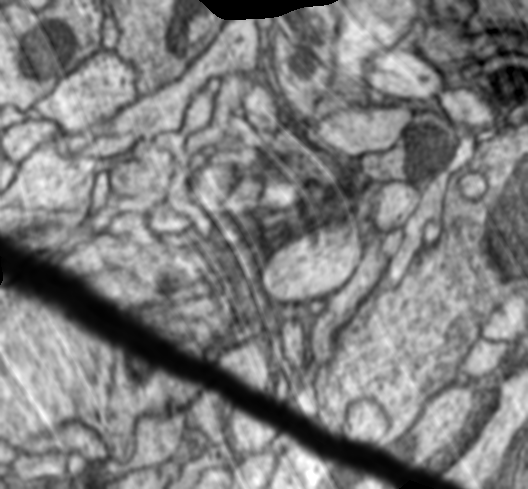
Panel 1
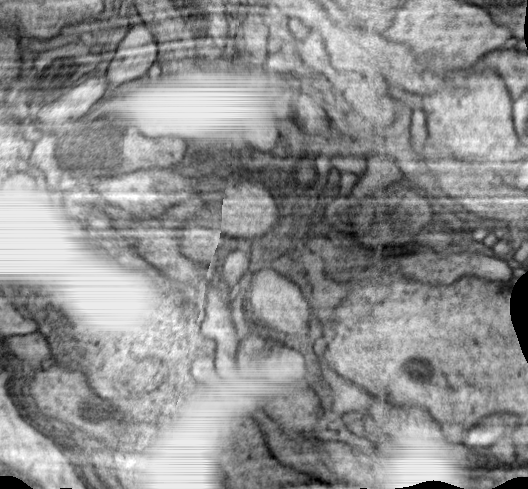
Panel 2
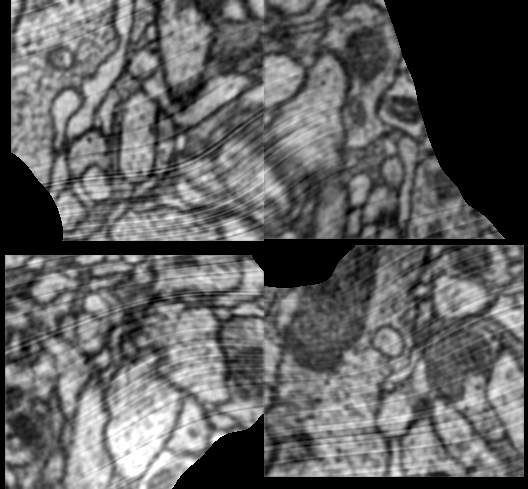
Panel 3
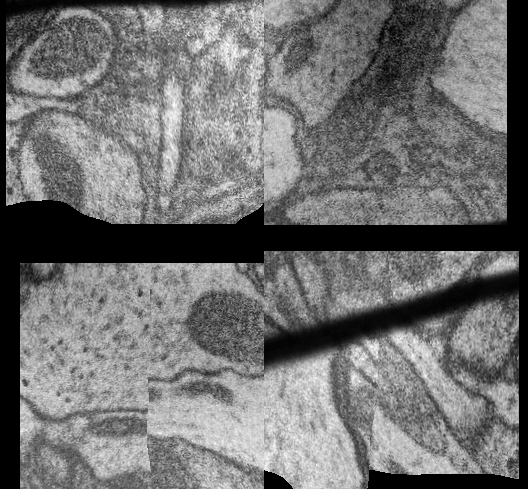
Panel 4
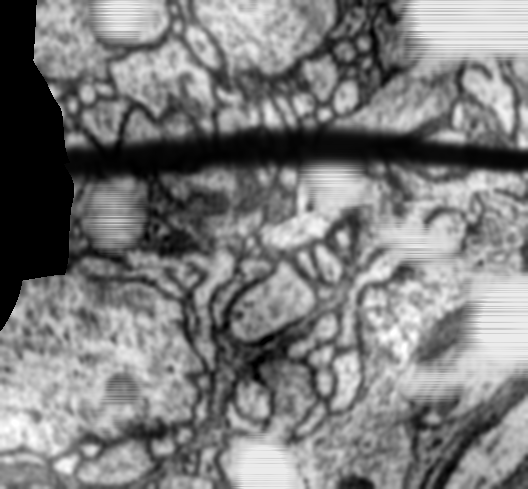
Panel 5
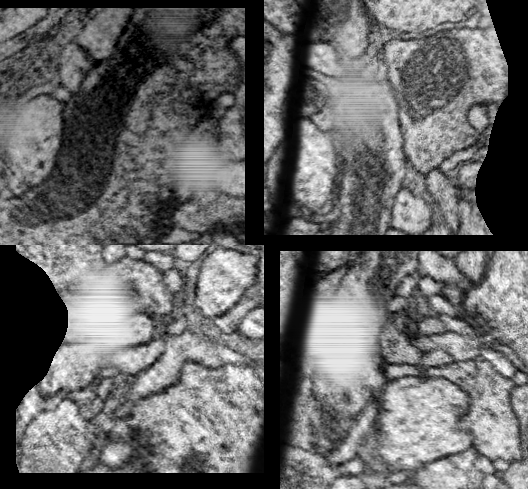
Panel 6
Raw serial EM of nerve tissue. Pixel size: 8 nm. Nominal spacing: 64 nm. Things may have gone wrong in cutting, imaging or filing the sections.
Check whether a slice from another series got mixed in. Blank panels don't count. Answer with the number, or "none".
4

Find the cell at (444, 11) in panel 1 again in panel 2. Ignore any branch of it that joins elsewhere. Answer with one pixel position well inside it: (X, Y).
(108, 27)

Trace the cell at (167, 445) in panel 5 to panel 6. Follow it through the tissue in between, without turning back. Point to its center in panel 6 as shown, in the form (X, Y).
(117, 452)

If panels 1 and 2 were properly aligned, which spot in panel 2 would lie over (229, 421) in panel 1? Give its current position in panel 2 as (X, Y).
(317, 402)

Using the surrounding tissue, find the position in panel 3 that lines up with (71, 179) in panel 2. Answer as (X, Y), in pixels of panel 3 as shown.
(424, 371)

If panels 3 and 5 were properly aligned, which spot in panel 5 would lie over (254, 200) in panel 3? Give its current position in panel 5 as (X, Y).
(205, 231)

